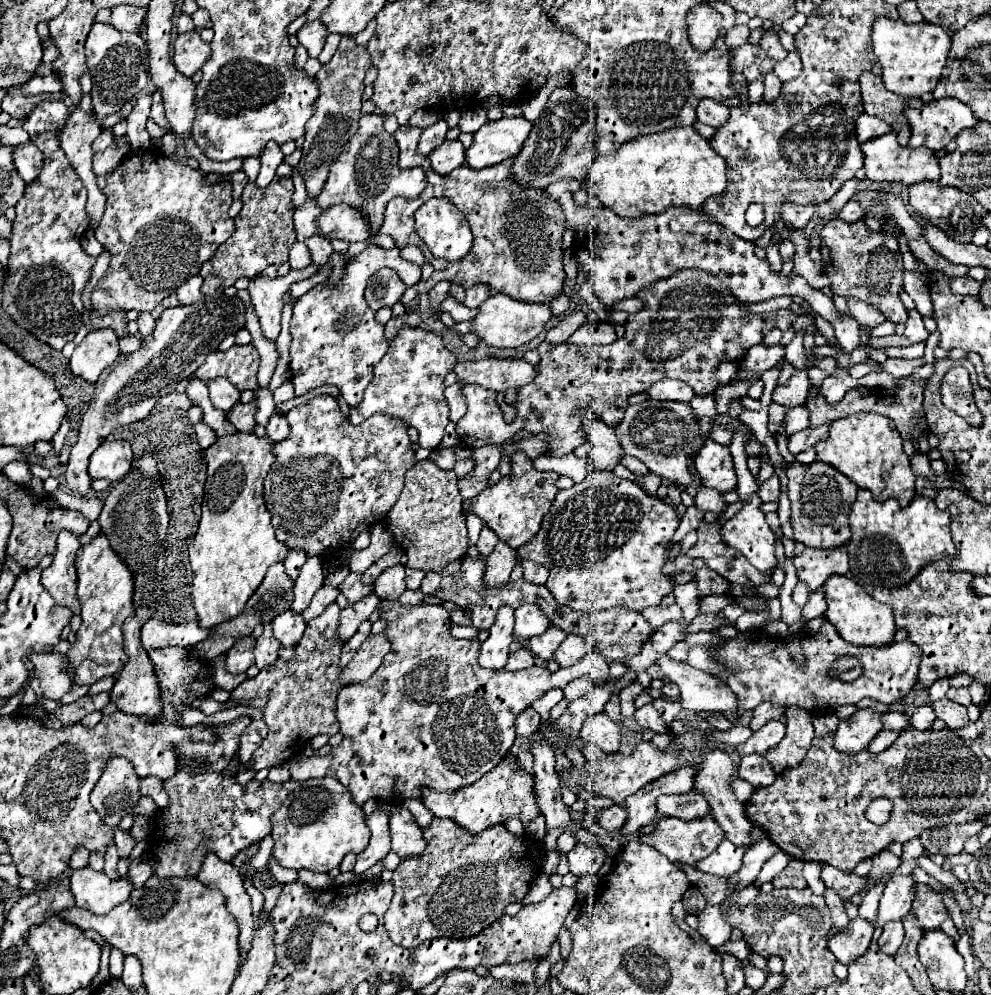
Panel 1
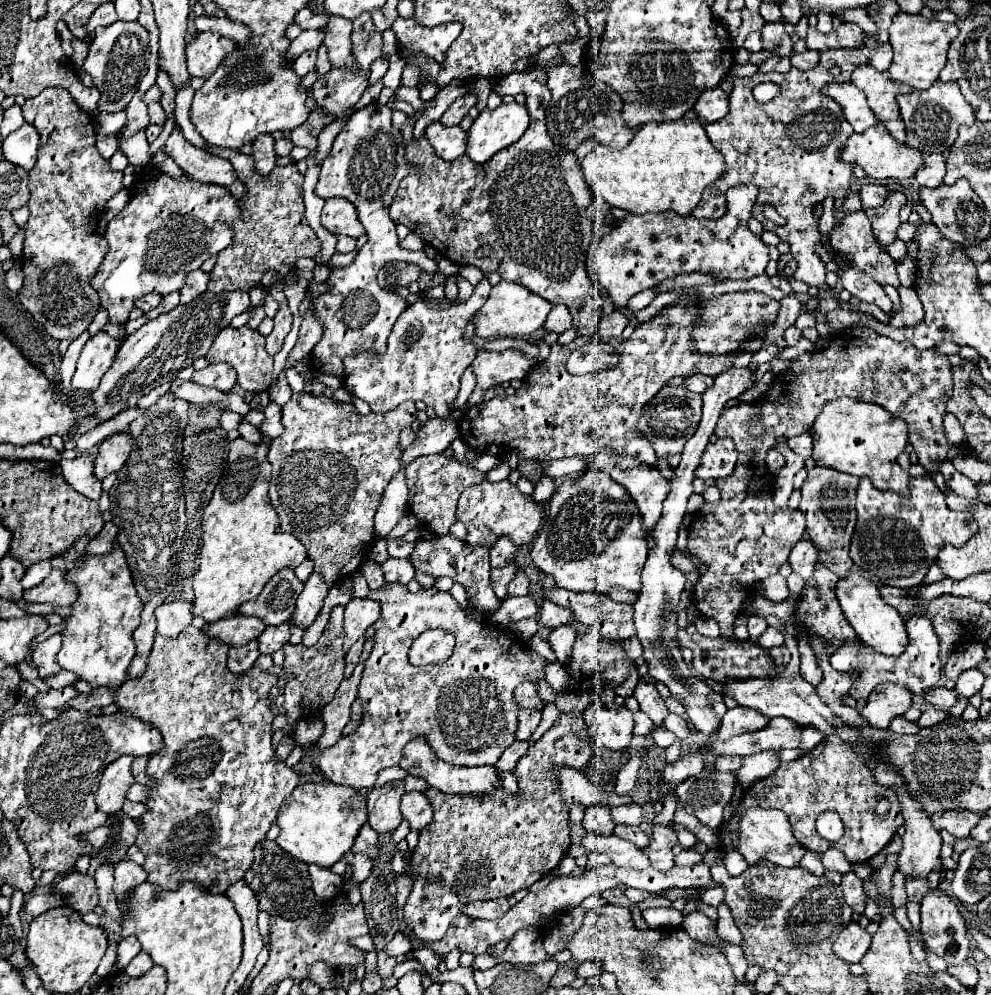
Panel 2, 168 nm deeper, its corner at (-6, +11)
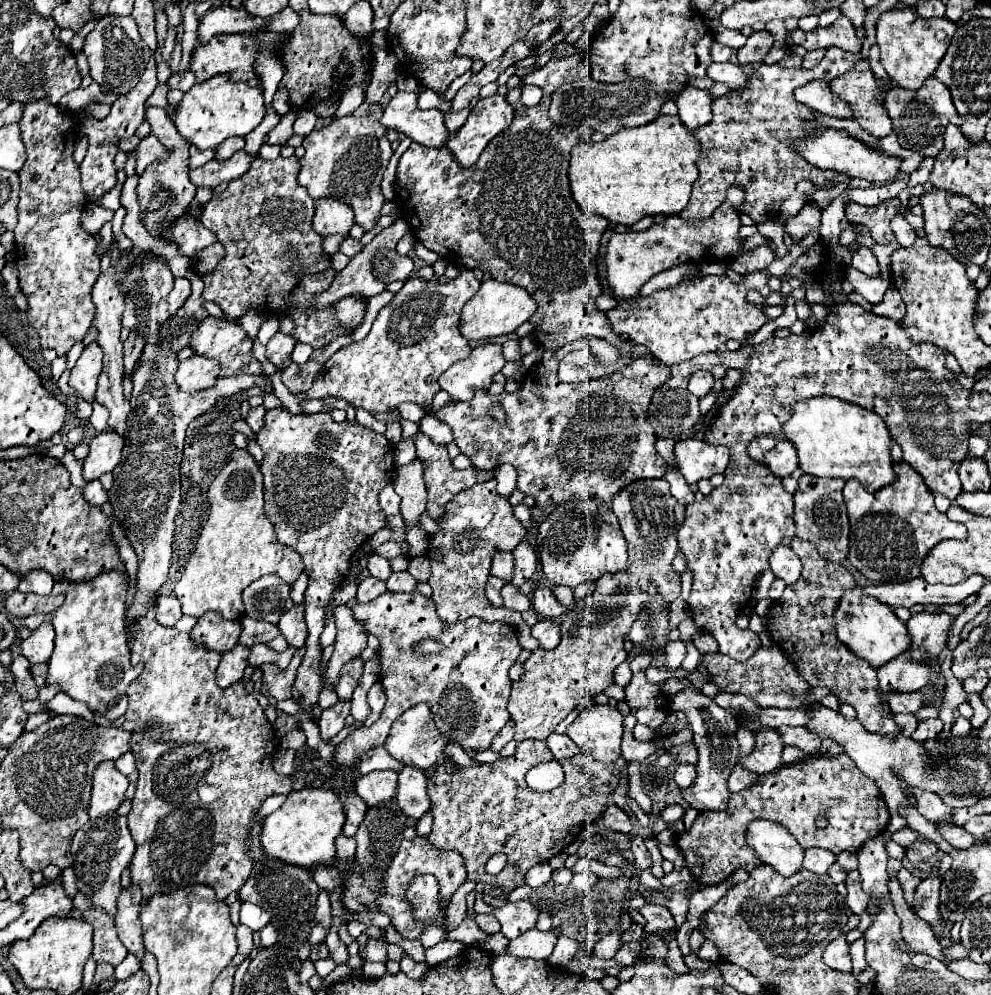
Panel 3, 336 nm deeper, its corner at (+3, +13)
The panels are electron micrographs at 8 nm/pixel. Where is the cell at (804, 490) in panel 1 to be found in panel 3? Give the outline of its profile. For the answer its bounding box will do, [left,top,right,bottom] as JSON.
[793,475,849,563]

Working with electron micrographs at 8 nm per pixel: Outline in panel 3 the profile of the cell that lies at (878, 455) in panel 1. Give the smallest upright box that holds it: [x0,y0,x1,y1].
[783,397,893,491]

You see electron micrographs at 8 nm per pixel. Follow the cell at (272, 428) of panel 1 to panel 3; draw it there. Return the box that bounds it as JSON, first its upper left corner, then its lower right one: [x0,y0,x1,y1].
[245,405,265,433]

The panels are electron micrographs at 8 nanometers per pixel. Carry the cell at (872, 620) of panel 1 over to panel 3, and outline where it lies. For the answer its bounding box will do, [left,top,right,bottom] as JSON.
[833,585,911,667]

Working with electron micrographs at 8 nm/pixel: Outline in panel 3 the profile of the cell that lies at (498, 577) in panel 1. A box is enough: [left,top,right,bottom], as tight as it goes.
[485,577,505,607]

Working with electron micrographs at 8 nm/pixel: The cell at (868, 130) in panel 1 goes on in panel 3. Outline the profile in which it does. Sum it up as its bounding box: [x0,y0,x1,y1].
[795,81,853,119]

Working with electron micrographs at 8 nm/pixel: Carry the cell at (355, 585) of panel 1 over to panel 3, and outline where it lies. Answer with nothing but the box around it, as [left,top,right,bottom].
[333,591,521,769]

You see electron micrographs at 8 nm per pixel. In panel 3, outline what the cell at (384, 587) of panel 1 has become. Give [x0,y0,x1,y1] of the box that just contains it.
[367,553,393,581]

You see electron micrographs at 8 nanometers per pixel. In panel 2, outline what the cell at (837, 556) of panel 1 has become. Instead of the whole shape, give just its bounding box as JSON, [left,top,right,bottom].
[788,541,818,579]

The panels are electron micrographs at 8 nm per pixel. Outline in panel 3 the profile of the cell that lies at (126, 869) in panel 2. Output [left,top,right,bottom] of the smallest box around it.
[115,883,143,957]

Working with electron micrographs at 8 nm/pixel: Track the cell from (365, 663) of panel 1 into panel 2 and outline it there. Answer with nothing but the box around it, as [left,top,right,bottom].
[318,661,364,749]

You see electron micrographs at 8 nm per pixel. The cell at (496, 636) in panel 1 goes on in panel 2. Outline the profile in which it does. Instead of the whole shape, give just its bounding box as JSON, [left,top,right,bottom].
[508,565,530,595]

